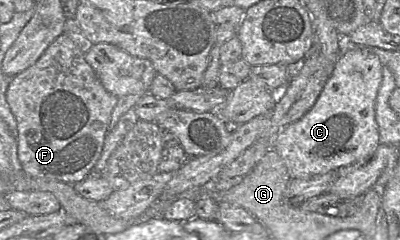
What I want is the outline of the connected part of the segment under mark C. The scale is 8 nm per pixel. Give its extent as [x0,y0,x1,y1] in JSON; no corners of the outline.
[217,47,382,179]

